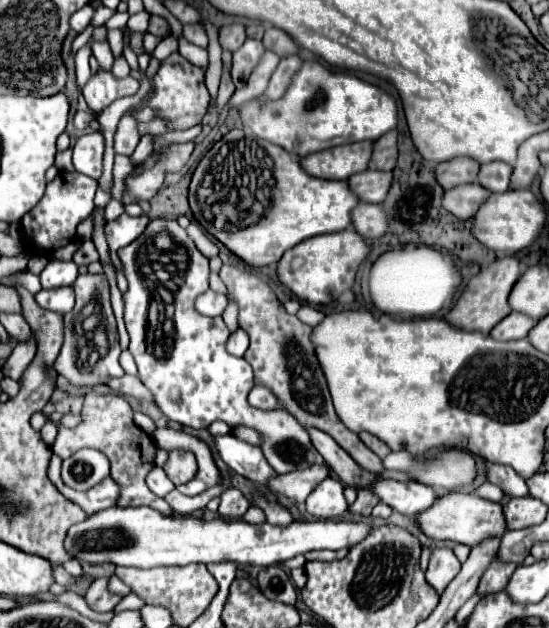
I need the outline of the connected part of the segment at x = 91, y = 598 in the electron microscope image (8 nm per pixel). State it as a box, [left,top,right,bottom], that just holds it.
[86,578,122,612]

